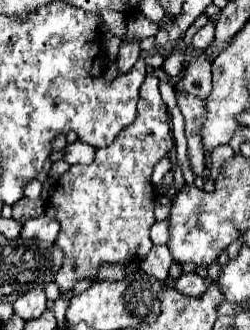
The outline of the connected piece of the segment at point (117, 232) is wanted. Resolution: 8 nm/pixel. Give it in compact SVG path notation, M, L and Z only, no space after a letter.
M146 75L144 83L140 87L136 121L130 127L126 127L112 145L98 149L92 165L70 167L60 177L50 201L46 205L46 215L60 221L60 225L62 225L56 245L64 251L66 259L64 259L62 269L54 277L60 291L72 289L74 283L80 279L94 279L98 267L104 263L126 263L126 261L134 261L136 257L140 261L148 255L148 251L152 249L150 227L156 223L156 219L154 219L156 197L154 197L154 187L152 187L150 177L152 177L154 165L162 157L166 157L172 151L172 147L174 147L174 137L172 137L172 129L170 129L170 115L160 97L160 91L158 91L158 77Z

